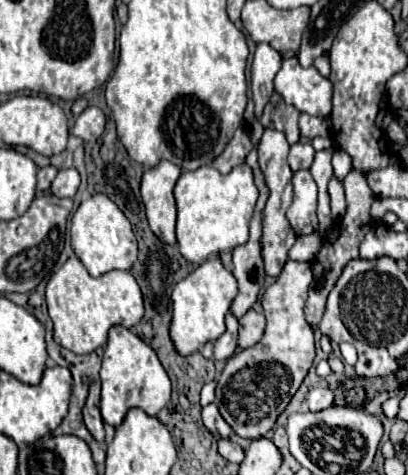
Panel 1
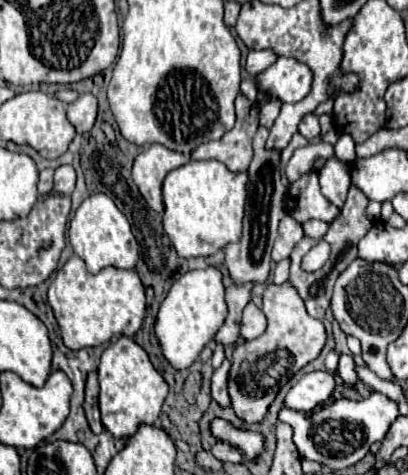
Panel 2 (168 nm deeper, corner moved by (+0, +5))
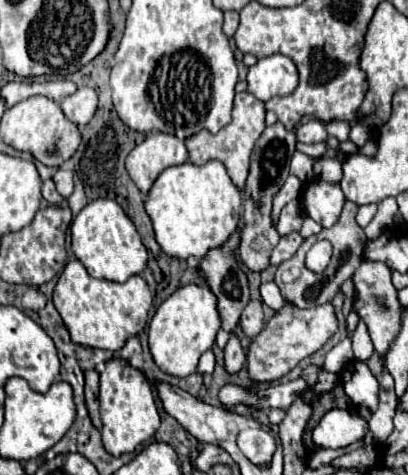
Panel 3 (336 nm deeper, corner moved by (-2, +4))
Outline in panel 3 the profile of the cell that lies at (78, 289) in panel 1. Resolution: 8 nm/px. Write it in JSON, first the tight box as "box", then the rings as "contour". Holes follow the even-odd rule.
{"box":[53,259,153,351],"contour":[[[73,259],[67,263],[65,271],[57,281],[57,287],[53,291],[53,303],[63,317],[73,343],[117,351],[125,345],[129,337],[141,333],[147,325],[153,295],[141,275],[133,275],[125,283],[101,281],[91,277],[83,263]]]}

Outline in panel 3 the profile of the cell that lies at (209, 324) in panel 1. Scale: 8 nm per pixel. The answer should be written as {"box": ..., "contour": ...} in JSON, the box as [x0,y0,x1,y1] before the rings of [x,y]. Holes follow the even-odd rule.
{"box":[149,285,221,377],"contour":[[[183,285],[165,299],[149,323],[149,351],[155,365],[173,377],[189,377],[197,369],[199,357],[213,347],[221,327],[217,297],[205,285]]]}

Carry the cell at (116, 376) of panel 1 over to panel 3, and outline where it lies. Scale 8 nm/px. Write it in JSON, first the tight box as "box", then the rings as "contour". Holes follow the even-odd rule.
{"box":[99,359,159,457],"contour":[[[113,359],[105,363],[105,371],[101,373],[99,403],[101,403],[101,421],[103,421],[101,427],[103,447],[113,457],[119,457],[123,453],[133,453],[139,445],[149,441],[159,429],[159,411],[149,381],[145,379],[143,371],[131,367],[123,359]]]}

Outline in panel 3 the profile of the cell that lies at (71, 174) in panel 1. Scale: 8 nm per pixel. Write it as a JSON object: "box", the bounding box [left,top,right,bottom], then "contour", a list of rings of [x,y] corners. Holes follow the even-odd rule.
{"box":[53,167,73,199],"contour":[[[61,167],[61,169],[57,169],[57,173],[53,175],[53,181],[55,181],[57,191],[59,191],[65,199],[73,193],[73,171]]]}

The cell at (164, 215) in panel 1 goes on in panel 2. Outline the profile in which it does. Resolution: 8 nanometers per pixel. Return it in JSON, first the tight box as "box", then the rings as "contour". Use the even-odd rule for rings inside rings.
{"box":[133,144,187,214],"contour":[[[151,144],[147,146],[133,164],[133,182],[137,184],[141,196],[145,198],[145,202],[157,210],[157,214],[161,214],[163,202],[161,202],[161,182],[165,180],[165,176],[183,166],[187,160],[183,154],[179,152],[171,152],[161,144]]]}

